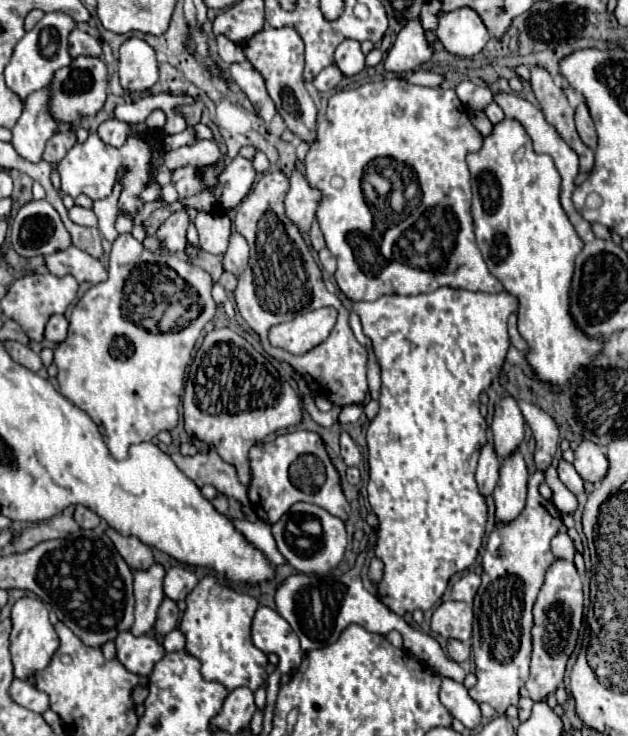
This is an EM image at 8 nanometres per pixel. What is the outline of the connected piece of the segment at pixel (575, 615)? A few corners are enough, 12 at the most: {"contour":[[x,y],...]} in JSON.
{"contour":[[557,559],[533,607],[525,683],[545,701],[563,683],[583,619],[581,577]]}

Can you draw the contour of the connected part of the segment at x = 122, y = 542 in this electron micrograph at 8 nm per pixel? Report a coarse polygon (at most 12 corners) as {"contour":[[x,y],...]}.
{"contour":[[115,529],[107,535],[133,571],[155,563],[151,549],[137,537]]}

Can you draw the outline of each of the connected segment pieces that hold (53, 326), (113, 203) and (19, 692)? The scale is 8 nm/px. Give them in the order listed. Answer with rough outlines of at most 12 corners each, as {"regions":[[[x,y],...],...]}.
{"regions":[[[53,315],[45,329],[45,339],[51,343],[65,341],[67,319]],[[121,185],[107,199],[93,203],[99,231],[107,241],[117,239],[115,219]],[[15,679],[9,695],[23,707],[45,713],[49,697],[33,681]]]}

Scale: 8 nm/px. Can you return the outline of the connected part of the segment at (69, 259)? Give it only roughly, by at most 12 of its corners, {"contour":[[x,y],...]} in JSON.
{"contour":[[73,245],[43,259],[57,277],[107,279],[103,263]]}

